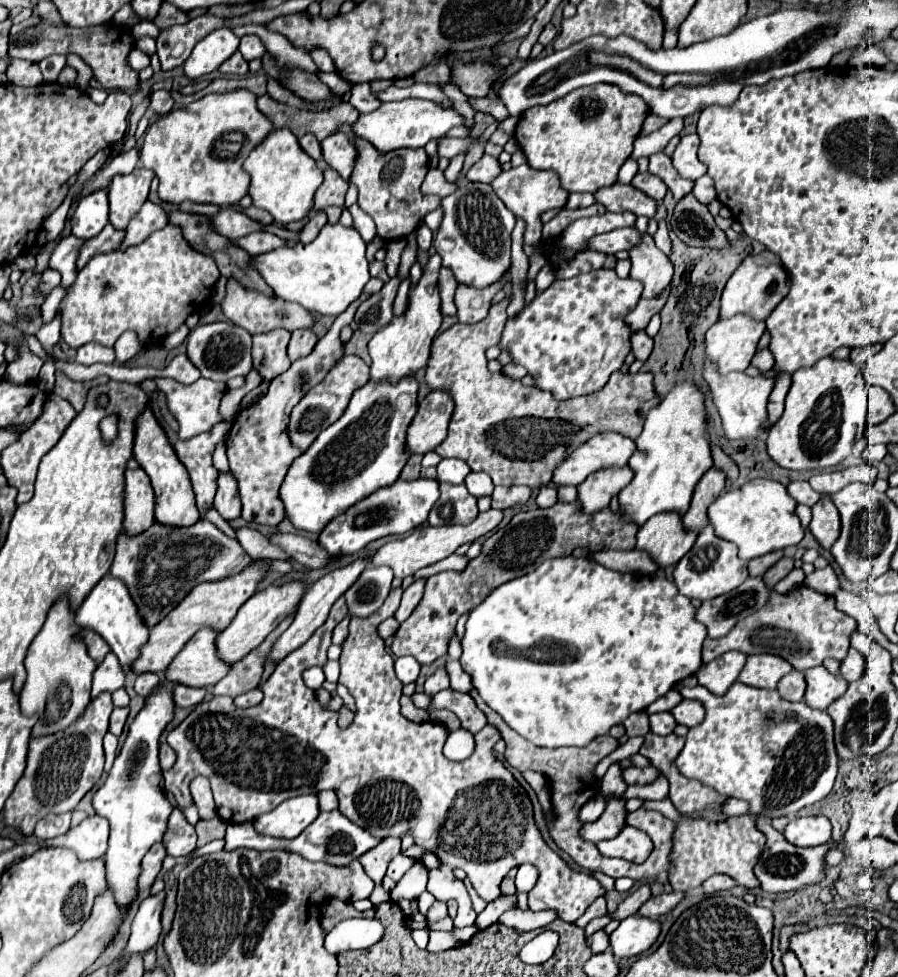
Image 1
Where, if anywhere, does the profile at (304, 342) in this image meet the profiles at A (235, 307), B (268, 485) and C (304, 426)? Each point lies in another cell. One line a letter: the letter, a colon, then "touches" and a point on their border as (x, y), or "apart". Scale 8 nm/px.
A: touches (300, 328)
B: touches (308, 353)
C: apart

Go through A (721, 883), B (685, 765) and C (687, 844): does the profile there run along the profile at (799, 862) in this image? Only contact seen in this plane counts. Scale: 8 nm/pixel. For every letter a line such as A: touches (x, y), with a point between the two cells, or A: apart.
A: apart
B: touches (764, 818)
C: touches (762, 851)

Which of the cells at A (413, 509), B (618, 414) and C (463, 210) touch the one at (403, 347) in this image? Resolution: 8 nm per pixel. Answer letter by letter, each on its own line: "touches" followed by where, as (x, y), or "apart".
A: apart
B: touches (429, 351)
C: touches (440, 258)

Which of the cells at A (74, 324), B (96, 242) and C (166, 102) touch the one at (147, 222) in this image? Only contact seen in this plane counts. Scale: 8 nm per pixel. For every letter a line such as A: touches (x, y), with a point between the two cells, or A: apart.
A: touches (144, 239)
B: touches (123, 238)
C: apart

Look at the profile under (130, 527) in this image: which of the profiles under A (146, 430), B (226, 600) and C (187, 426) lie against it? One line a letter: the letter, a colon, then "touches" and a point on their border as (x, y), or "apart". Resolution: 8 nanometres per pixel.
A: touches (153, 489)
B: apart
C: apart

